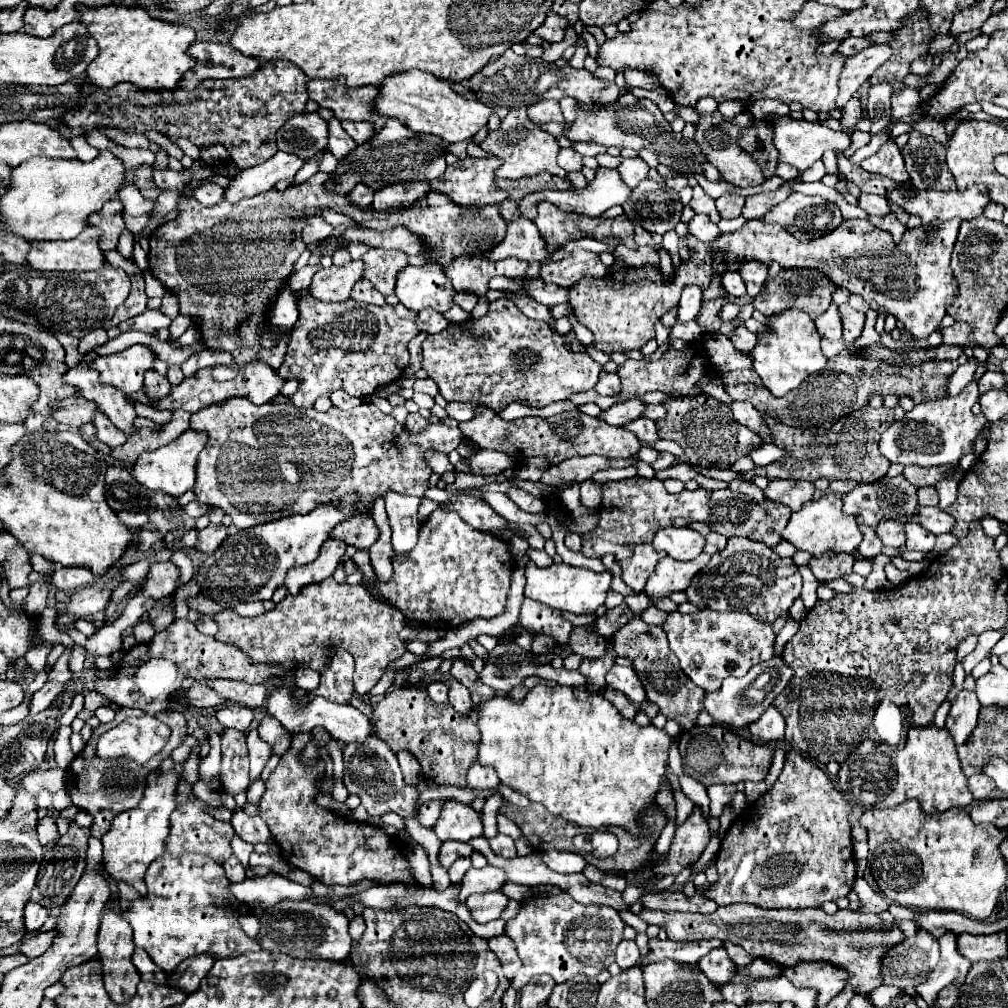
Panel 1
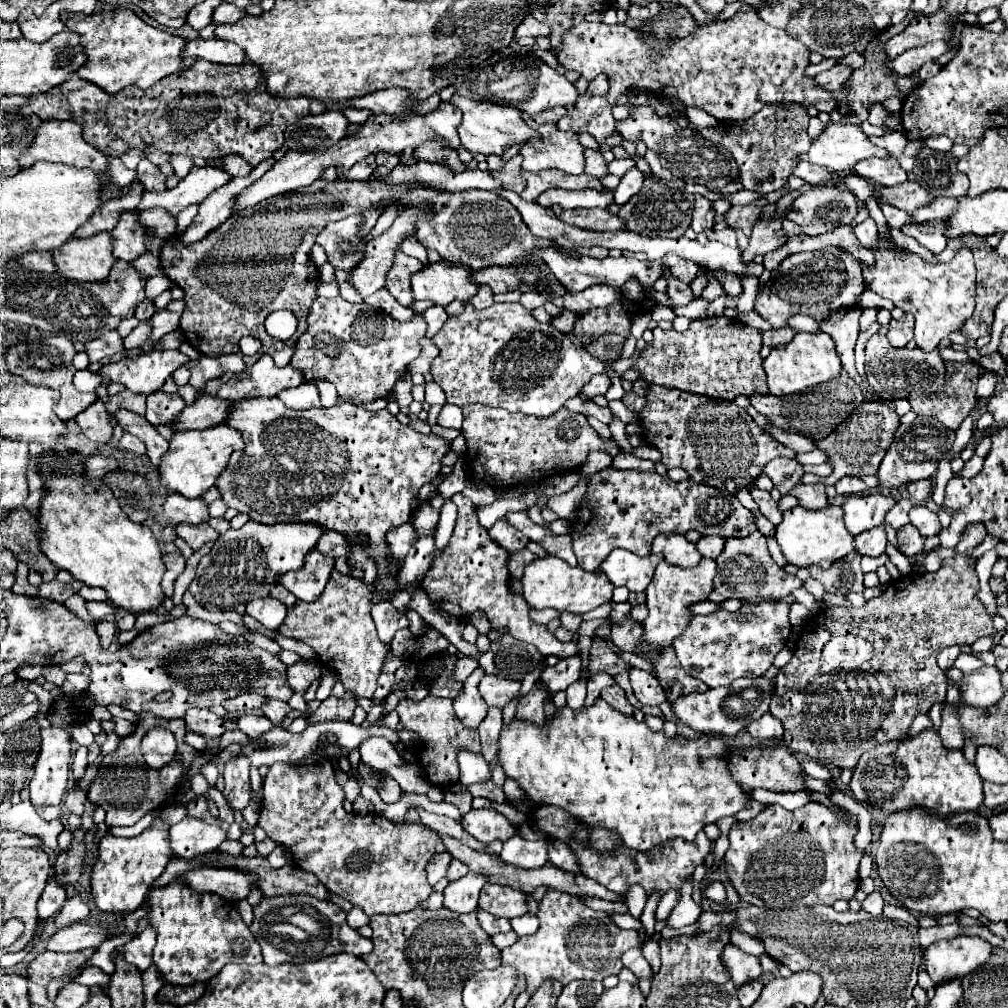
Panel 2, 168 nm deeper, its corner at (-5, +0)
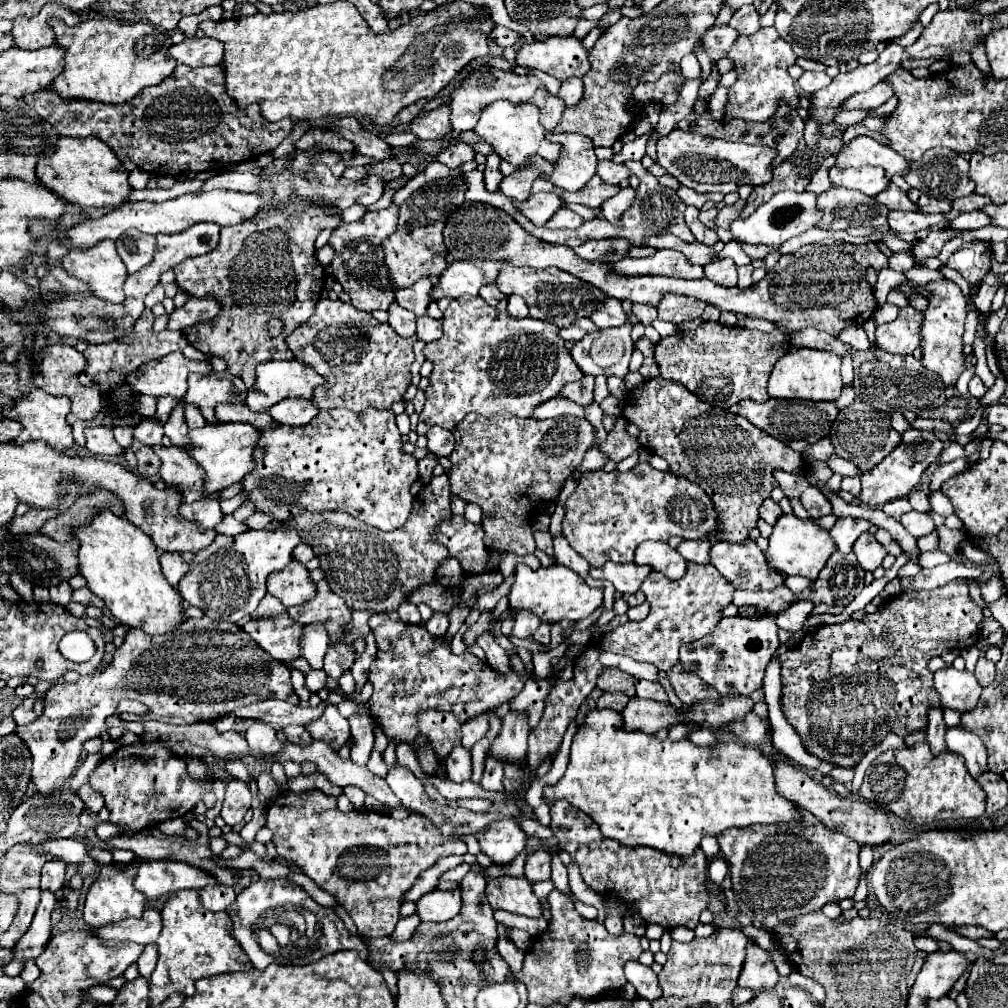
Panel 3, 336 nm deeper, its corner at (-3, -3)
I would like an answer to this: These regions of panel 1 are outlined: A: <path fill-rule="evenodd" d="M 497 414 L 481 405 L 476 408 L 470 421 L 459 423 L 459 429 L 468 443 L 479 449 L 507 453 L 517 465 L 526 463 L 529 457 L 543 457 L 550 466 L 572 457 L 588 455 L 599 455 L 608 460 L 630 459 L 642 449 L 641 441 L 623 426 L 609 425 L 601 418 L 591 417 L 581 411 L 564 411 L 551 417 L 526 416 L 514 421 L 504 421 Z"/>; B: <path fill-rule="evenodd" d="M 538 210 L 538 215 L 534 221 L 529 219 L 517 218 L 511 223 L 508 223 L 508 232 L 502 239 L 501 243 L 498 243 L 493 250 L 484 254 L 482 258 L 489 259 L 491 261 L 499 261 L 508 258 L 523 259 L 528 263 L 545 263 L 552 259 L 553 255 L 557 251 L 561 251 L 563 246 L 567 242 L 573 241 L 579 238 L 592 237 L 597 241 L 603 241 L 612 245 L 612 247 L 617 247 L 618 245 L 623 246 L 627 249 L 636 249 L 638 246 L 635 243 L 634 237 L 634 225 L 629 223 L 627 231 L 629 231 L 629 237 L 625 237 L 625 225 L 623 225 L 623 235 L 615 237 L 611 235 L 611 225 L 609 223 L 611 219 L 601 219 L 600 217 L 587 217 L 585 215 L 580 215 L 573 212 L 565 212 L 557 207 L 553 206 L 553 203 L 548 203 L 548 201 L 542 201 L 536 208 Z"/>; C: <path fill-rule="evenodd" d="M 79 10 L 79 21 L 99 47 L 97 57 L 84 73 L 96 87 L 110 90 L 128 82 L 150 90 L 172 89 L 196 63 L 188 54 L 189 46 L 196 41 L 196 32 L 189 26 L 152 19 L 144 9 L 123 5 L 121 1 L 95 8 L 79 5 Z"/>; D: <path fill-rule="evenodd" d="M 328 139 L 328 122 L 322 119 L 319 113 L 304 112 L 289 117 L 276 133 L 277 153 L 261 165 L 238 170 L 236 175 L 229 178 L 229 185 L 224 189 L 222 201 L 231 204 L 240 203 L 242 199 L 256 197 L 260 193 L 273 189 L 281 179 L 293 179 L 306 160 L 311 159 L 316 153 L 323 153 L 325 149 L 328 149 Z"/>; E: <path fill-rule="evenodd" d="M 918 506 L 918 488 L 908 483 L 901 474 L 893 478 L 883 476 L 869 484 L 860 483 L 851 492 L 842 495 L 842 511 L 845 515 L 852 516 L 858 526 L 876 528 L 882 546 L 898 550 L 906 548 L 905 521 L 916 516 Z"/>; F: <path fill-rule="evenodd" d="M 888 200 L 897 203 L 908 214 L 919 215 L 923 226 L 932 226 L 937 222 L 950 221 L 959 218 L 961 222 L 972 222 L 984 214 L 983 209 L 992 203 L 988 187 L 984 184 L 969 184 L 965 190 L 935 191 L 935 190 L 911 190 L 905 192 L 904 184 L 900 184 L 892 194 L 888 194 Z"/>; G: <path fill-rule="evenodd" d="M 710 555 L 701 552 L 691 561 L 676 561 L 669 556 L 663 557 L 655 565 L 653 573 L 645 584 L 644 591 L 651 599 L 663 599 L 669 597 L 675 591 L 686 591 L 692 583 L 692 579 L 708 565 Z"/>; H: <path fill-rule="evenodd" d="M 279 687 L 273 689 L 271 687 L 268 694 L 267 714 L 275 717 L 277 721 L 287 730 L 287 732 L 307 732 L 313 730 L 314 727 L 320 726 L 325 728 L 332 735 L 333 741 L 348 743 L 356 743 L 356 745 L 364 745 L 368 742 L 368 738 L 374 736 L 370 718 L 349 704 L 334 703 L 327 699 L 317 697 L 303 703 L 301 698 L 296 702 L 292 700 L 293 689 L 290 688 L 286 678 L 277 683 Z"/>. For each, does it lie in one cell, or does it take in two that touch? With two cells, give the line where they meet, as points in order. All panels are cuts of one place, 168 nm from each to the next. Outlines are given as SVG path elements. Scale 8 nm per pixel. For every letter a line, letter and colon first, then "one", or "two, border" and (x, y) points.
A: one
B: two, border (534, 221), (549, 247), (556, 246), (559, 243), (563, 245)
C: one
D: two, border (278, 150), (295, 154), (305, 160)
E: two, border (904, 521), (900, 518), (884, 518), (876, 528)
F: one
G: one
H: one

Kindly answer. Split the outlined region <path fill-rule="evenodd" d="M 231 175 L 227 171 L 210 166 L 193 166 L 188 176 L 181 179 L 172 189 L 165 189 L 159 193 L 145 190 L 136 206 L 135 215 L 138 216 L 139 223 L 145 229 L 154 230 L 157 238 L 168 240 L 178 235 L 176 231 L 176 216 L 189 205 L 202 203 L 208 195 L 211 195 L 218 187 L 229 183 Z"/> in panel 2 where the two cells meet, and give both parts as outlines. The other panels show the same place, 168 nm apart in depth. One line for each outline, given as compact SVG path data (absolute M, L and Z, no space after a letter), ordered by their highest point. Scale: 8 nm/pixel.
M193 166L188 176L181 179L172 189L159 193L145 190L136 206L136 211L147 208L162 208L176 218L182 209L202 203L218 187L229 183L231 175L227 171L210 166Z
M147 208L147 211L136 211L135 215L138 216L141 226L154 230L159 239L165 241L178 235L176 219L162 208Z

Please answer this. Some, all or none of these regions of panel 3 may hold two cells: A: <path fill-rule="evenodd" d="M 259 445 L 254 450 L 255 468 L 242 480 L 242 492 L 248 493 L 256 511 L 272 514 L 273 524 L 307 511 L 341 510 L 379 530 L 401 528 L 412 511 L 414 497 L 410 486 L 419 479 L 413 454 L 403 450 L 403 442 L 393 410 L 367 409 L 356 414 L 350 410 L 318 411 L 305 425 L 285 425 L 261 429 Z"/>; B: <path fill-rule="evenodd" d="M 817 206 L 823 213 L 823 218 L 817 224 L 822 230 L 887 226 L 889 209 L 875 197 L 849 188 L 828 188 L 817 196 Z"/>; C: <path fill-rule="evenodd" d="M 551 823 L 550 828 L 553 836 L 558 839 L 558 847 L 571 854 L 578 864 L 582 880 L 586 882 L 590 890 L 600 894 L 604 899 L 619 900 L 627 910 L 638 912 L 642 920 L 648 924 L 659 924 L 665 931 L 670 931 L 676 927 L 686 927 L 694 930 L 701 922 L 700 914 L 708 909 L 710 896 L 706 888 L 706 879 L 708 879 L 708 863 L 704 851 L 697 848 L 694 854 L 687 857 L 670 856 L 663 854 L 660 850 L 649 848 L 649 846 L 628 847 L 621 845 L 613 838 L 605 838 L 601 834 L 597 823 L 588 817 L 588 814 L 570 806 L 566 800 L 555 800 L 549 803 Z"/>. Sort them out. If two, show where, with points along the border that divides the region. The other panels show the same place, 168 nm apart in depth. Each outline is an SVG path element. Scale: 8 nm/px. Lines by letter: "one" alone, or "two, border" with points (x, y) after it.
A: one
B: one
C: one

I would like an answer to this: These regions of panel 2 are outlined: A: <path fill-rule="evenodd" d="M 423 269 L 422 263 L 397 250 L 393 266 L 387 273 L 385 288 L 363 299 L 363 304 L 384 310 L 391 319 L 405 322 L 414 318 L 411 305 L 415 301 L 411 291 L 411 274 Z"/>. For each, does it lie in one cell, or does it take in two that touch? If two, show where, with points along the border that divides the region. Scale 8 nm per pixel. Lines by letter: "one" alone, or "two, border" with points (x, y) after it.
A: two, border (385, 287), (402, 305), (410, 307)

